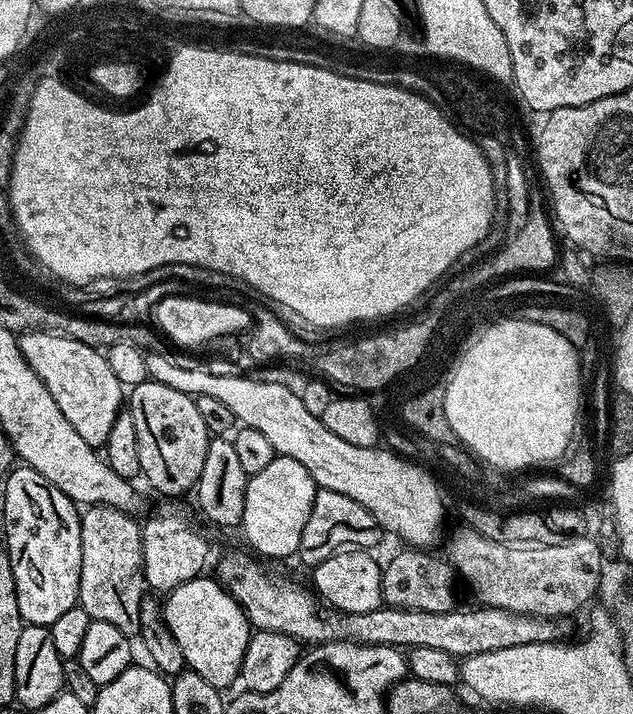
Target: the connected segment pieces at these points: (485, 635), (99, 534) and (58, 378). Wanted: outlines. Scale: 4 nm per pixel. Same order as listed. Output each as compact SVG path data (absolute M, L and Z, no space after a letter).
M244 552L226 553L221 558L216 572L214 571L215 579L240 603L253 629L286 634L304 646L345 640L350 644L385 644L401 650L430 647L445 651L452 657L463 658L486 654L490 650L506 650L510 646L526 646L534 642L564 642L573 635L573 621L568 618L551 620L483 606L460 606L450 612L427 612L391 606L381 606L366 614L337 612L335 608L321 603L309 589L308 593L294 581L287 580L276 572L267 572L255 555Z
M101 504L85 507L80 517L82 574L79 607L90 614L92 621L110 622L129 638L139 633L139 604L146 595L142 524L136 519L135 515Z
M26 332L19 337L20 349L26 362L42 378L46 390L50 390L50 398L58 402L58 410L66 414L70 426L78 430L80 437L91 448L103 449L110 438L110 430L114 420L122 410L126 400L125 385L114 378L114 370L110 370L107 355L101 349L86 346L74 338L58 336L48 332Z

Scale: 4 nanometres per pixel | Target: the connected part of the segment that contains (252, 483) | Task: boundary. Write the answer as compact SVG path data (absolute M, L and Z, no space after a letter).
M276 456L270 466L249 476L246 486L246 510L242 510L242 522L239 525L248 539L247 547L261 557L295 557L299 553L302 530L306 530L306 518L310 518L317 491L314 478L310 478L310 470L294 462L294 458L285 456Z

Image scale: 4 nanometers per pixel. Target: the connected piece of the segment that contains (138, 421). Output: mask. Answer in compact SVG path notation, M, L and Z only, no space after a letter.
M149 378L131 389L130 404L131 400L143 479L148 479L149 486L157 488L164 496L191 493L200 480L210 439L206 422L198 415L195 399L182 394L182 390L170 390L170 386L162 386L162 382Z

